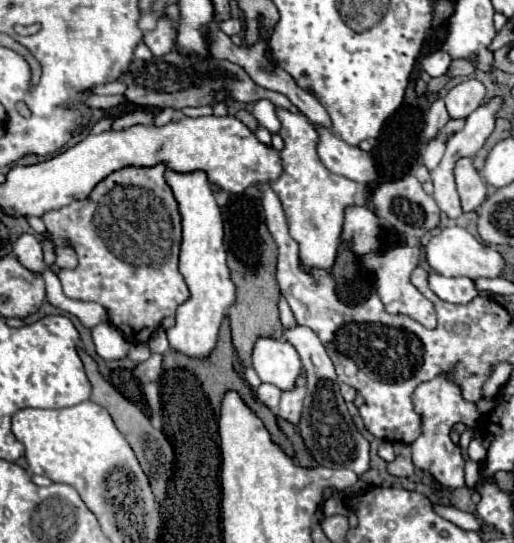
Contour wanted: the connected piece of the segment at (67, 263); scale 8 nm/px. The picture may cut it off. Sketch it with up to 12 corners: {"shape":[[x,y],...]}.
{"shape":[[56,247],[56,265],[76,269],[78,259],[70,247]]}

